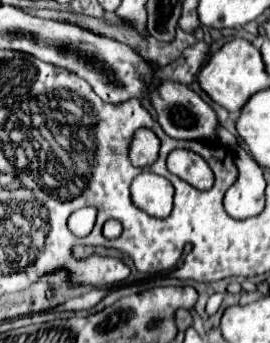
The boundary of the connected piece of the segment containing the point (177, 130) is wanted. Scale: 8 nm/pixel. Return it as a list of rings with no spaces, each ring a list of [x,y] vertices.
[[[163,82],[153,94],[153,108],[157,110],[159,116],[159,124],[161,128],[171,136],[171,138],[185,138],[185,140],[205,140],[205,138],[217,138],[217,128],[219,128],[219,120],[217,114],[213,112],[213,108],[203,102],[203,98],[193,92],[189,86],[179,84],[179,82]]]

